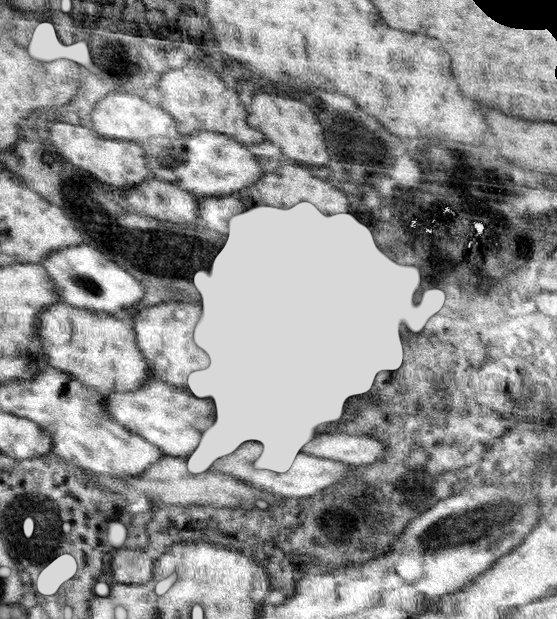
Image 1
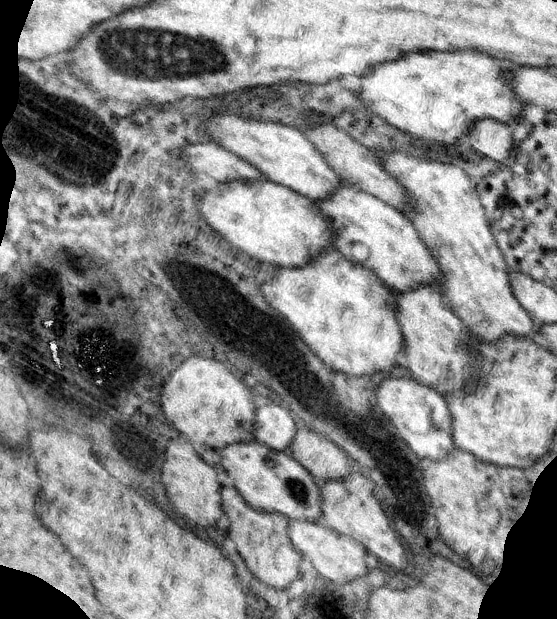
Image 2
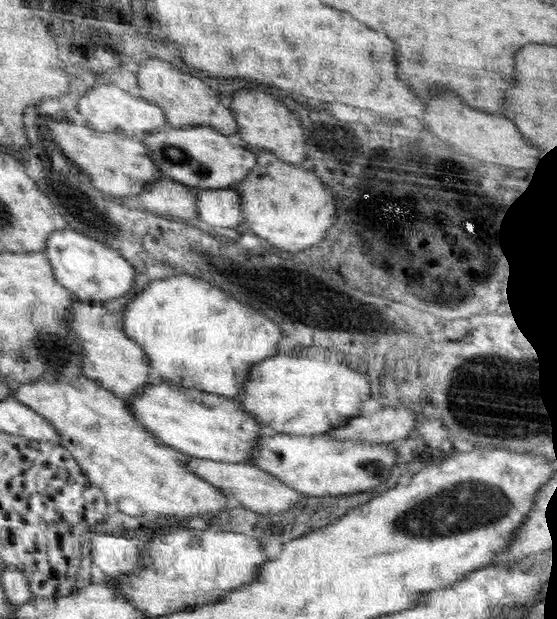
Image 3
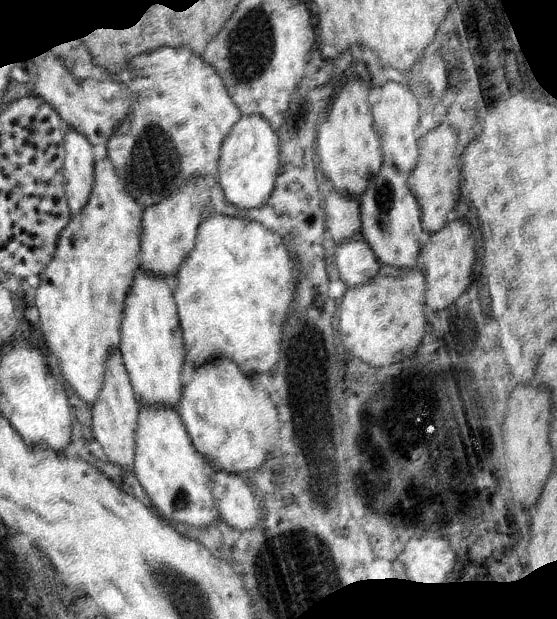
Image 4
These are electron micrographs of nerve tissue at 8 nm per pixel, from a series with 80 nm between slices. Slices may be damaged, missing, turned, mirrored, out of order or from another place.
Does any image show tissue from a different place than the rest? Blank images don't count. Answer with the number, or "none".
none

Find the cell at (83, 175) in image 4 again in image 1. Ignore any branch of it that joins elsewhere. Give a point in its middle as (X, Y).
(18, 438)

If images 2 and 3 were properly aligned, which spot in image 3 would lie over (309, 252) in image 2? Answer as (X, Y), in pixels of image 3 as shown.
(236, 380)

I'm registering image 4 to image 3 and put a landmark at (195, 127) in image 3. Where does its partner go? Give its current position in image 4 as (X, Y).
(415, 193)

